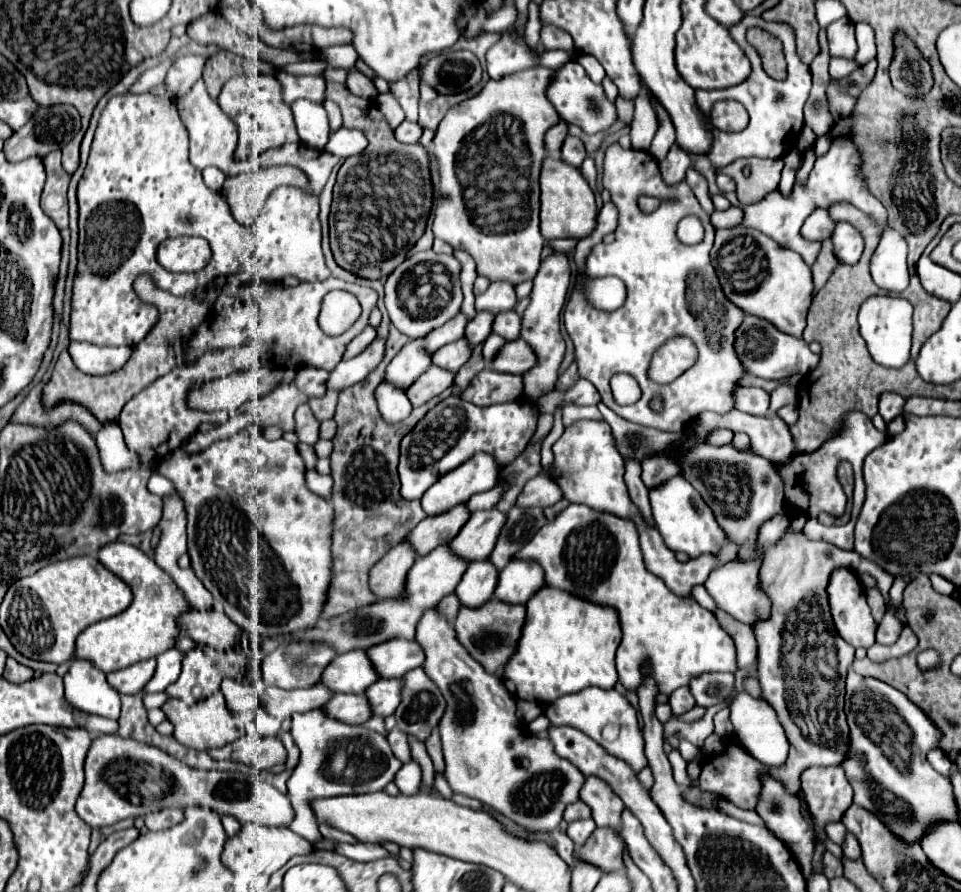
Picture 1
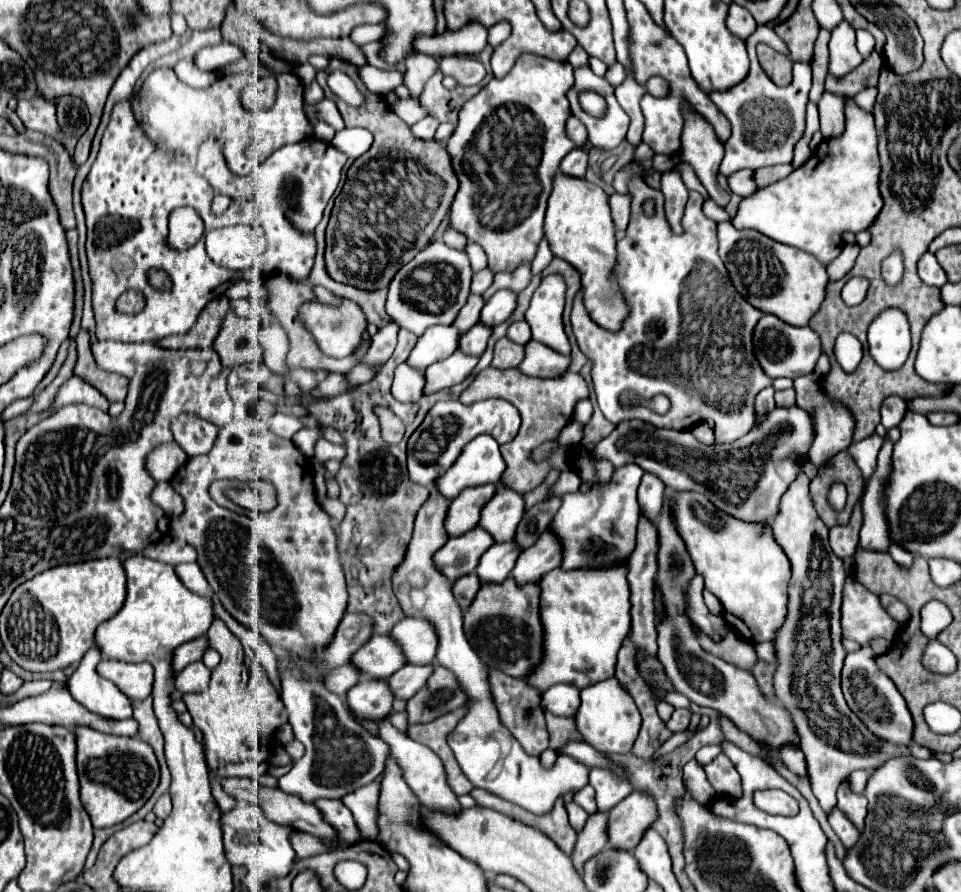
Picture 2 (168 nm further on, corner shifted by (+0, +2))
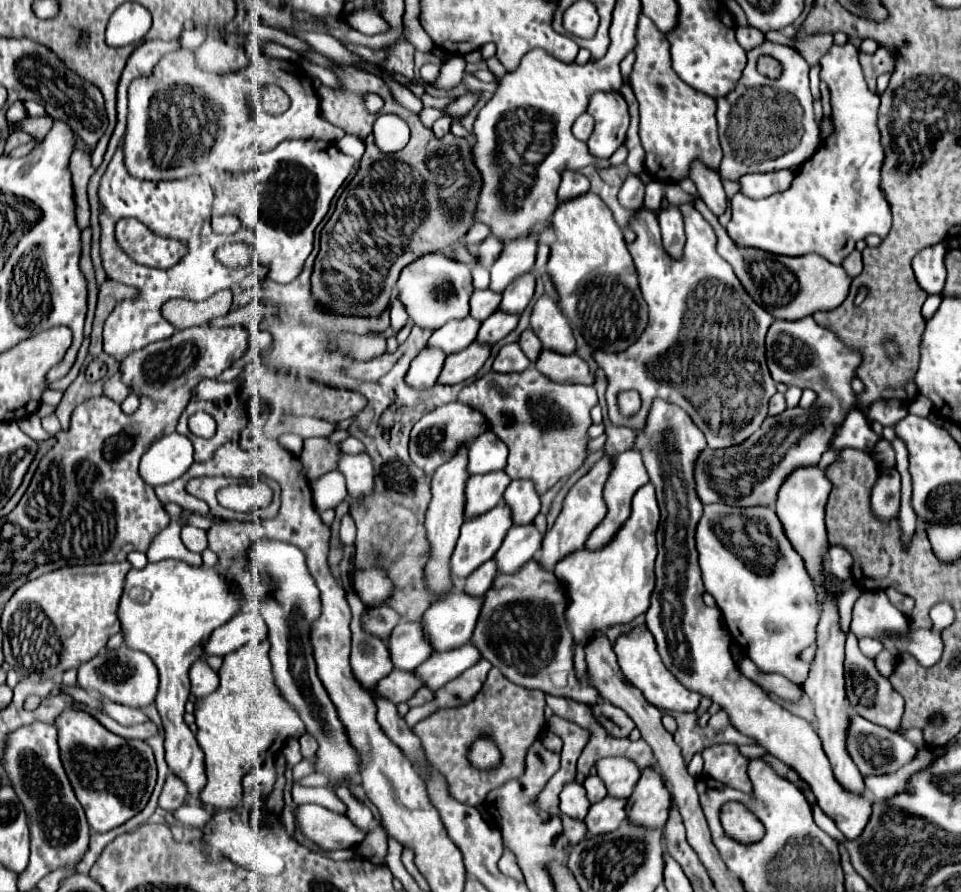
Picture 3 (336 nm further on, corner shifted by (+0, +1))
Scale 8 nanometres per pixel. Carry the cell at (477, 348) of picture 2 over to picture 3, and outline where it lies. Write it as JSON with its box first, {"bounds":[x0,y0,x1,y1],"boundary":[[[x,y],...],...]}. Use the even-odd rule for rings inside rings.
{"bounds":[477,311,517,345],"boundary":[[[495,311],[493,315],[489,315],[481,327],[479,327],[479,333],[477,333],[477,343],[485,343],[485,345],[493,345],[497,343],[499,339],[503,339],[511,329],[515,329],[517,325],[517,315],[509,315],[509,313],[503,313],[503,311]]]}

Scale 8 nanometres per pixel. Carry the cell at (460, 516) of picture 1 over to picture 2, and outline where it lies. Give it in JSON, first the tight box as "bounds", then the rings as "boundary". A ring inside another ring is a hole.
{"bounds":[445,484,497,536],"boundary":[[[485,484],[479,488],[469,488],[457,496],[451,506],[449,514],[445,520],[445,528],[449,536],[459,536],[459,532],[467,532],[469,528],[475,528],[481,518],[483,506],[495,496],[497,486],[495,484]]]}

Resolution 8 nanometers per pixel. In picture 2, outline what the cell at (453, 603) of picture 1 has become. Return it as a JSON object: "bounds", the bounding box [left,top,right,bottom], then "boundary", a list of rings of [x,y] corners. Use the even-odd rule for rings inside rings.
{"bounds":[453,574,481,610],"boundary":[[[469,574],[469,576],[463,576],[461,580],[457,580],[453,584],[453,594],[461,606],[461,610],[467,610],[469,604],[473,602],[477,590],[481,588],[481,580],[477,580],[477,574]]]}

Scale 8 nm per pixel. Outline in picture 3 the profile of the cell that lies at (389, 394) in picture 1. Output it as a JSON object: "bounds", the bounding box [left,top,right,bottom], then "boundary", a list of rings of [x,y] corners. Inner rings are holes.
{"bounds":[405,349,445,391],"boundary":[[[423,349],[413,361],[411,361],[411,367],[405,375],[405,383],[411,387],[411,389],[417,389],[417,391],[423,391],[423,389],[429,389],[435,385],[439,373],[441,373],[441,365],[445,361],[445,353],[437,351],[437,349]]]}

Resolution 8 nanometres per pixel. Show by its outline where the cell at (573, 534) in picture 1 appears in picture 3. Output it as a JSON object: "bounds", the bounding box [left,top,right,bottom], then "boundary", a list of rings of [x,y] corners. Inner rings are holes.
{"bounds":[585,449,649,551],"boundary":[[[631,449],[631,451],[625,451],[621,455],[617,455],[617,461],[615,461],[615,467],[611,469],[609,477],[607,477],[607,483],[603,487],[603,499],[605,499],[605,505],[607,505],[607,515],[603,517],[603,521],[591,531],[587,543],[585,543],[585,549],[593,551],[593,549],[601,549],[605,547],[615,535],[617,531],[623,527],[623,523],[629,519],[631,515],[631,497],[635,495],[635,491],[639,487],[643,487],[645,483],[649,483],[649,475],[647,475],[647,469],[643,465],[643,459],[641,459],[641,453]]]}

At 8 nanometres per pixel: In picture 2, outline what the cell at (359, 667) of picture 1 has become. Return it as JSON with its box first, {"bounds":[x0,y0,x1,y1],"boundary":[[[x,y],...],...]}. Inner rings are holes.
{"bounds":[351,634,407,680],"boundary":[[[375,634],[365,646],[361,646],[353,654],[351,662],[371,678],[383,678],[383,680],[387,680],[391,674],[395,674],[399,668],[407,664],[401,646],[391,636],[379,636],[379,634]]]}

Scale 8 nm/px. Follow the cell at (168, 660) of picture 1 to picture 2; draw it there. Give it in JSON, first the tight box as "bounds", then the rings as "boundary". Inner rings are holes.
{"bounds":[173,636,209,672],"boundary":[[[207,636],[181,644],[181,648],[177,648],[177,652],[175,652],[175,656],[173,656],[173,670],[175,670],[175,672],[181,672],[187,664],[201,660],[201,656],[205,654],[207,648],[209,648]]]}

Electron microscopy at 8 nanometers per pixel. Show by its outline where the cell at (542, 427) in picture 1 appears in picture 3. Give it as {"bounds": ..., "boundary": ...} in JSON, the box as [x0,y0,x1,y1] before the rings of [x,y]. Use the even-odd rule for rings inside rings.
{"bounds":[467,433,507,475],"boundary":[[[483,433],[467,445],[467,473],[485,475],[503,471],[507,465],[507,445],[493,433]]]}

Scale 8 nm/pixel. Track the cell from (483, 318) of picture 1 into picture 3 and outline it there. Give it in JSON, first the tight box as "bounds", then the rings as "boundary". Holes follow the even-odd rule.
{"bounds":[499,273,535,315],"boundary":[[[527,273],[525,277],[517,277],[503,293],[501,293],[501,303],[499,303],[499,311],[505,311],[505,313],[511,313],[511,315],[519,315],[531,295],[533,295],[533,289],[535,289],[535,277],[533,273]]]}

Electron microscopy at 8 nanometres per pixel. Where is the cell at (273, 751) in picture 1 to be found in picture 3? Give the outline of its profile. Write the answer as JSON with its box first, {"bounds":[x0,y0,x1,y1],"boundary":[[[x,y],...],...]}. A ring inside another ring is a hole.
{"bounds":[299,733,317,759],"boundary":[[[305,733],[305,735],[301,735],[299,743],[301,743],[301,755],[303,755],[303,759],[313,759],[313,753],[317,751],[317,741],[313,741],[313,737],[309,737]]]}

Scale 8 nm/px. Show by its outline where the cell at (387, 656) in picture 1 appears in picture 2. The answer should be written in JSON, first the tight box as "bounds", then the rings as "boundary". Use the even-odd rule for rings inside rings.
{"bounds":[391,618,437,664],"boundary":[[[405,618],[401,620],[391,636],[401,644],[409,664],[429,664],[437,654],[437,632],[425,620]]]}

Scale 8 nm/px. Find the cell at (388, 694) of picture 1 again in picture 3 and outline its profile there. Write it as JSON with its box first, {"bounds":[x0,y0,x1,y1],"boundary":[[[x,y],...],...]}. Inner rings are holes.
{"bounds":[413,643,481,691],"boundary":[[[469,643],[451,651],[431,653],[431,657],[425,663],[421,663],[413,673],[421,679],[425,687],[435,691],[447,681],[461,675],[465,669],[469,669],[469,665],[477,663],[479,657],[481,655],[477,653],[477,649]]]}

